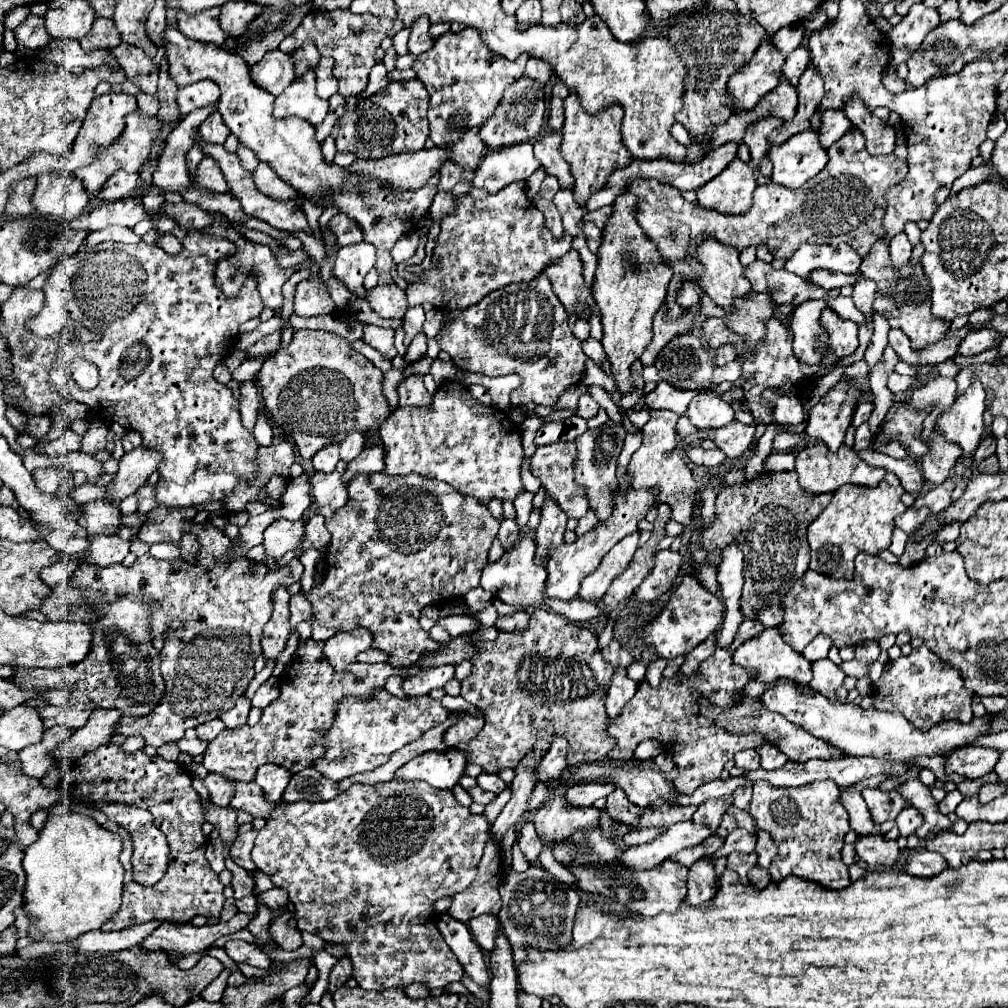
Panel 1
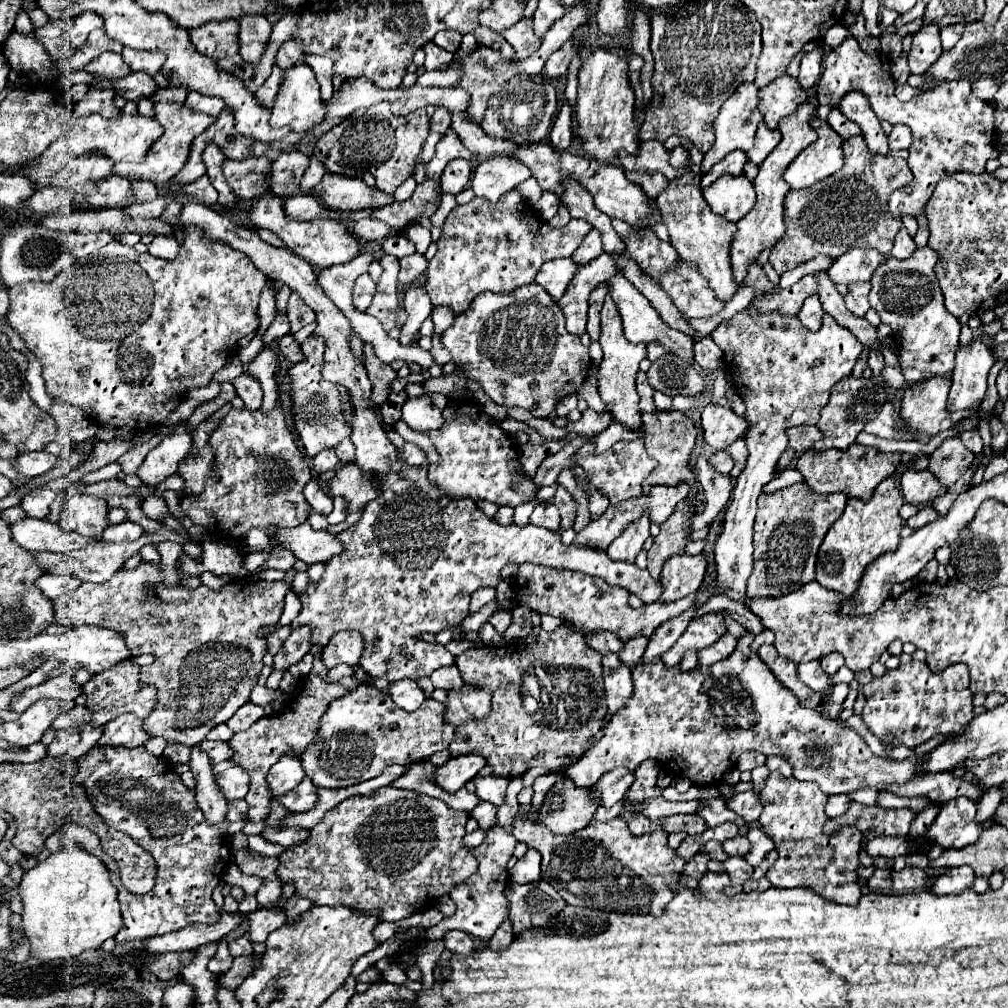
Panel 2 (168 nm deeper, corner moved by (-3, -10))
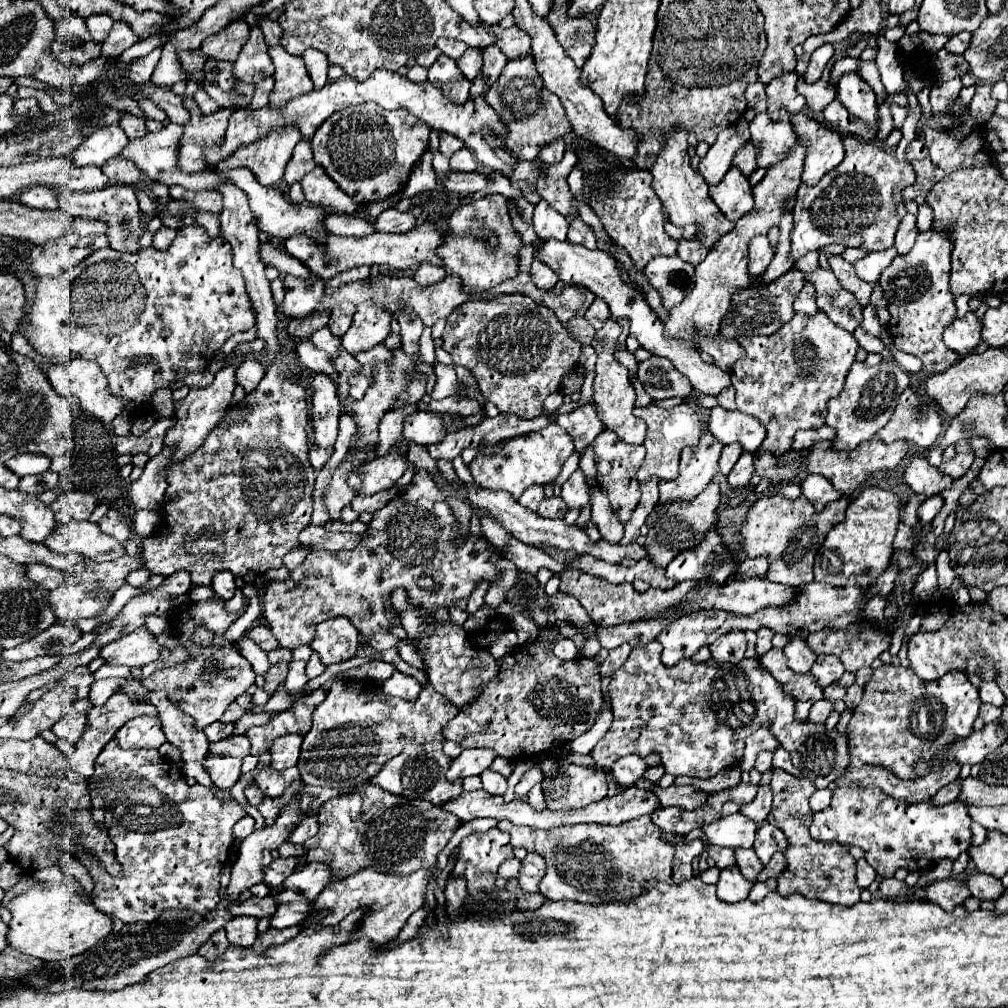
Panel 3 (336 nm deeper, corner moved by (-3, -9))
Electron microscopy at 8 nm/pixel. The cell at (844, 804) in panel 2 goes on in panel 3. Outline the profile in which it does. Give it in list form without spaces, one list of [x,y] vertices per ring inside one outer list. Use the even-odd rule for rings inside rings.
[[[824,788],[824,790],[816,790],[816,792],[812,794],[812,798],[810,798],[810,808],[812,808],[814,812],[824,810],[824,808],[828,808],[830,798],[832,798],[832,792],[830,792],[828,788]]]

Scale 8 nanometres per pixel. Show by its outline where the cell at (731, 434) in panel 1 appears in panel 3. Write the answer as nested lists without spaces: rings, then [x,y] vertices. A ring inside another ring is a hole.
[[[744,452],[736,462],[736,466],[732,468],[732,472],[728,474],[728,484],[732,488],[746,488],[752,478],[752,472],[754,472],[754,456],[750,452]]]

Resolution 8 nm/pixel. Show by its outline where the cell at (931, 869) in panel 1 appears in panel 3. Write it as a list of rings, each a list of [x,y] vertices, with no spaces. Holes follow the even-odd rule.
[[[982,872],[970,874],[966,884],[970,886],[972,896],[976,896],[980,900],[998,900],[1002,896],[1002,892],[1006,890],[998,878],[982,874]]]

